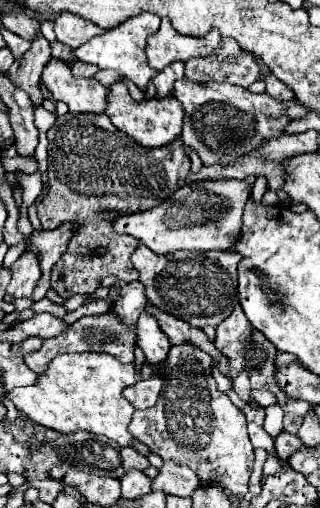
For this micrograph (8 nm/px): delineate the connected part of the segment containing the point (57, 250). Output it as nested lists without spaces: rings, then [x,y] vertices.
[[[67,224],[55,230],[33,230],[27,236],[29,240],[27,250],[37,250],[37,254],[41,254],[42,276],[32,294],[34,301],[43,299],[51,288],[51,268],[57,262],[57,258],[63,256],[69,236],[71,236],[71,228]]]

